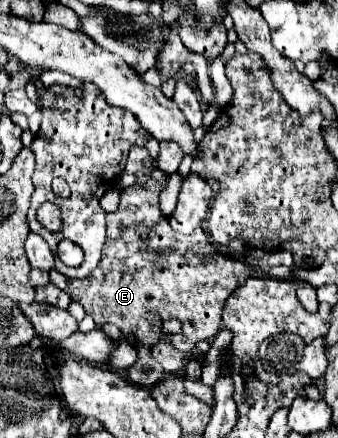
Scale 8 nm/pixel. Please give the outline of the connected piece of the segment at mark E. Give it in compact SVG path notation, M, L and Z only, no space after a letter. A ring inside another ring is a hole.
M138 174L138 182L142 182L142 184L146 184L146 186L128 186L128 188L124 188L122 192L120 192L120 206L118 206L118 210L116 212L110 212L110 214L106 214L106 230L108 230L108 234L106 234L106 242L104 242L104 252L102 252L102 260L100 260L100 264L96 266L96 270L86 278L86 280L70 280L70 278L66 278L64 274L58 274L56 270L52 270L50 272L50 282L52 284L56 284L58 288L62 288L64 292L68 292L70 294L70 298L72 300L78 300L82 306L84 306L84 310L86 310L86 314L90 314L92 318L94 318L94 322L98 324L98 326L102 326L104 322L112 322L112 324L116 324L118 328L120 328L120 332L124 334L124 338L128 338L128 336L134 336L136 338L136 342L132 344L134 348L136 348L136 352L138 352L138 360L126 370L126 376L128 376L128 380L130 382L134 382L134 384L138 384L138 386L144 386L144 388L152 388L156 382L154 380L162 380L164 378L164 372L162 372L162 368L160 366L148 366L148 358L150 358L150 346L152 344L156 344L158 340L160 340L160 336L164 336L164 332L162 332L162 326L164 326L164 322L168 322L168 320L180 320L182 322L182 330L180 332L176 332L176 334L168 334L168 338L170 338L170 344L176 348L176 350L186 350L186 352L190 352L194 346L196 346L196 342L200 342L200 340L212 340L214 336L216 336L216 332L222 328L222 306L224 306L224 302L226 302L226 298L236 290L236 286L240 286L248 276L270 276L270 278L278 278L278 280L292 280L292 282L300 282L298 278L296 278L296 274L300 272L300 270L312 270L314 266L310 266L310 262L302 262L302 266L272 266L272 268L266 268L266 270L256 270L256 268L252 268L252 266L248 266L244 260L236 260L236 258L232 258L232 256L226 256L226 254L222 254L222 252L218 252L208 240L200 240L200 242L192 242L194 238L190 238L190 240L178 240L178 234L170 228L170 224L168 224L168 218L164 218L162 214L160 214L160 208L158 208L158 204L150 204L150 202L154 202L154 198L158 198L158 194L160 194L160 190L162 190L162 186L154 180L154 178L150 178L150 176L146 176L146 174ZM138 204L150 204L150 206L142 206L142 210L136 210L138 208ZM132 210L136 210L134 214L138 214L138 218L142 218L142 222L134 222L134 226L126 226L126 224L130 224L130 218L132 218ZM120 226L126 226L126 230L120 230Z

